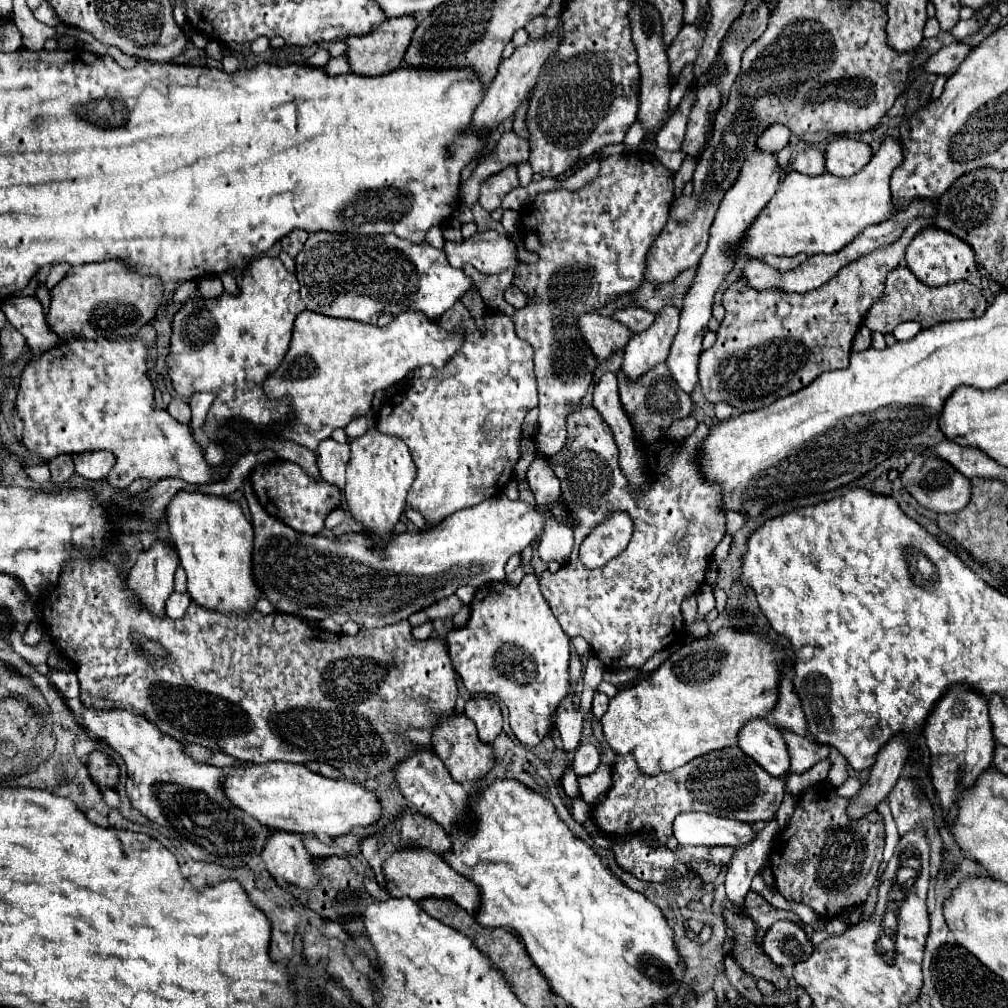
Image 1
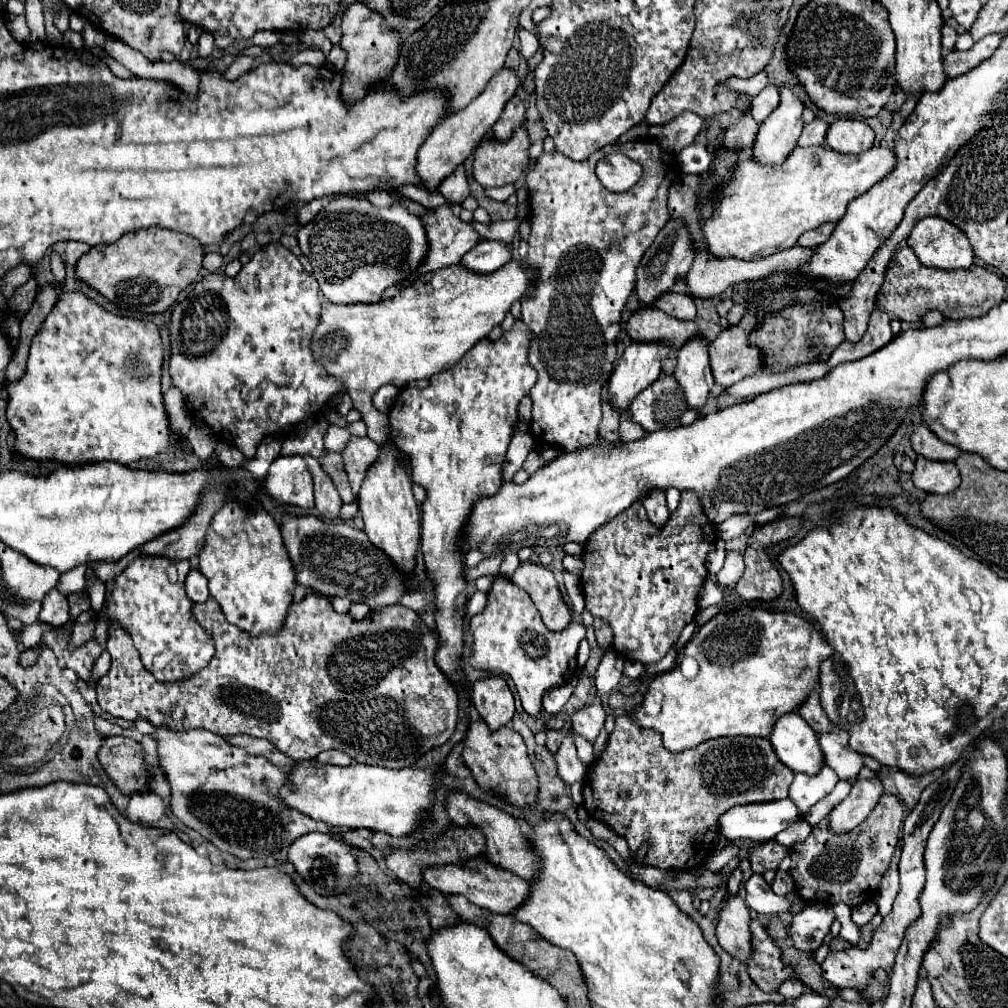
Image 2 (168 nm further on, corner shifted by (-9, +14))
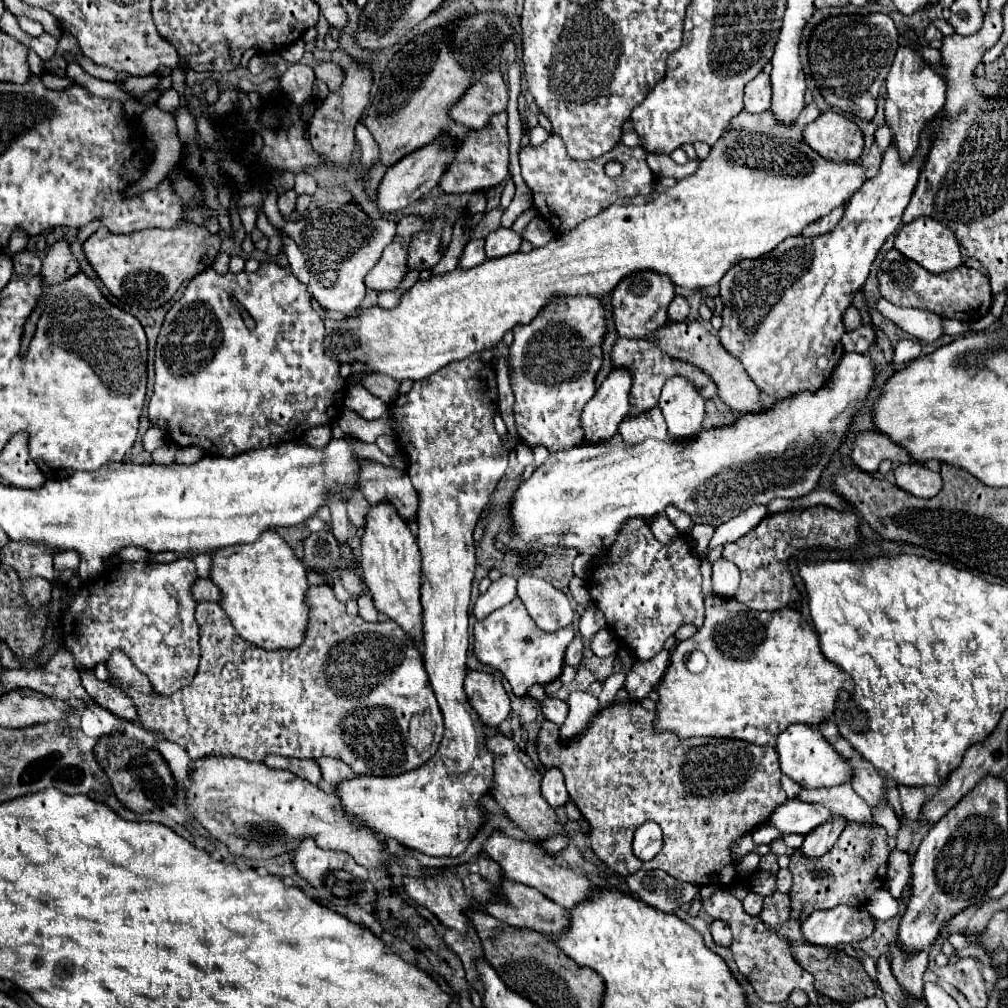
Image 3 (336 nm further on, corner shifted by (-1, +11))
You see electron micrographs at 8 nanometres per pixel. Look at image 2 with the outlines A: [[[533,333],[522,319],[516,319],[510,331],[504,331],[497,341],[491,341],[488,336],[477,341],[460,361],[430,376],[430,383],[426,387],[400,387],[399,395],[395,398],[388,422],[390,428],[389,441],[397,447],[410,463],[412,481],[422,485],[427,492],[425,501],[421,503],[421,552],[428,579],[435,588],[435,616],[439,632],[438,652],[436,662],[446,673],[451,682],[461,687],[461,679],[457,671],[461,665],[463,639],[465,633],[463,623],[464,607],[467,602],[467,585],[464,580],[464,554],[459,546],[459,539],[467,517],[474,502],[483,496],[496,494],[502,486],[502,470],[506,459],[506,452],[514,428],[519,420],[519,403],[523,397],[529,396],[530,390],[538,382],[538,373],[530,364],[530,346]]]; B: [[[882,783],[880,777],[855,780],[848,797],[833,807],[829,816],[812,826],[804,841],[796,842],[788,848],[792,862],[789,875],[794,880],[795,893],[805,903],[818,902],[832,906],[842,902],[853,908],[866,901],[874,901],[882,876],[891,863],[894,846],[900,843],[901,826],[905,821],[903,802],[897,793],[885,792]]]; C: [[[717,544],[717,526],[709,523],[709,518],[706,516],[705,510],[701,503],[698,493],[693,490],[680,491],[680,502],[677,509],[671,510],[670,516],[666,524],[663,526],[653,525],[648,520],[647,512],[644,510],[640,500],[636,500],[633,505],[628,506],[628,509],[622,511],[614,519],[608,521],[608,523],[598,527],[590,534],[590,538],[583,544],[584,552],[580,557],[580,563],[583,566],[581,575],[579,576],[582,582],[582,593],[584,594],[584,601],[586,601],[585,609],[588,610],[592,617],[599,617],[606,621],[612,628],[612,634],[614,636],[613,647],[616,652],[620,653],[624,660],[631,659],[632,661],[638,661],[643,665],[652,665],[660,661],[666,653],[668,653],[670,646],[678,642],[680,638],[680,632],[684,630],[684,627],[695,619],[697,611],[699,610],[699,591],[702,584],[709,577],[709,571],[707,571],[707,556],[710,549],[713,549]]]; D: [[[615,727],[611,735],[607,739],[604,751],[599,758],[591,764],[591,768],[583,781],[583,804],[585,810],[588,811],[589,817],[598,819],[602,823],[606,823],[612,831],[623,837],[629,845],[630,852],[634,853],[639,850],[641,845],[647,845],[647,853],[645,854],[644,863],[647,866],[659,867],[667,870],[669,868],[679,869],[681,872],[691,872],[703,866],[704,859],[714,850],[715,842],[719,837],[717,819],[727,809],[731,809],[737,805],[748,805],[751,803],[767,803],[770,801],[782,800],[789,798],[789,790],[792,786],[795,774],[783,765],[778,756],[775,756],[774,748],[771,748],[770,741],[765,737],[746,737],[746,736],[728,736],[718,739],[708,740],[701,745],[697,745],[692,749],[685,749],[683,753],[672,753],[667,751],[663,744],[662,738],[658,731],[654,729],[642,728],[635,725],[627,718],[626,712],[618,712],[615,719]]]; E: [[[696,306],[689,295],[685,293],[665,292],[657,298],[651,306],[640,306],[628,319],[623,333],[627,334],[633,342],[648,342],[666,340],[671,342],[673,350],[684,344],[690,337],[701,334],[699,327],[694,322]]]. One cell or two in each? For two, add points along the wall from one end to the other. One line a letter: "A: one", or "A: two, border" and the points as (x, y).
A: one
B: two, border (884, 791), (865, 817), (849, 831), (836, 833), (829, 826), (829, 816)
C: one
D: one
E: two, border (651, 305), (659, 308), (669, 316), (693, 320)

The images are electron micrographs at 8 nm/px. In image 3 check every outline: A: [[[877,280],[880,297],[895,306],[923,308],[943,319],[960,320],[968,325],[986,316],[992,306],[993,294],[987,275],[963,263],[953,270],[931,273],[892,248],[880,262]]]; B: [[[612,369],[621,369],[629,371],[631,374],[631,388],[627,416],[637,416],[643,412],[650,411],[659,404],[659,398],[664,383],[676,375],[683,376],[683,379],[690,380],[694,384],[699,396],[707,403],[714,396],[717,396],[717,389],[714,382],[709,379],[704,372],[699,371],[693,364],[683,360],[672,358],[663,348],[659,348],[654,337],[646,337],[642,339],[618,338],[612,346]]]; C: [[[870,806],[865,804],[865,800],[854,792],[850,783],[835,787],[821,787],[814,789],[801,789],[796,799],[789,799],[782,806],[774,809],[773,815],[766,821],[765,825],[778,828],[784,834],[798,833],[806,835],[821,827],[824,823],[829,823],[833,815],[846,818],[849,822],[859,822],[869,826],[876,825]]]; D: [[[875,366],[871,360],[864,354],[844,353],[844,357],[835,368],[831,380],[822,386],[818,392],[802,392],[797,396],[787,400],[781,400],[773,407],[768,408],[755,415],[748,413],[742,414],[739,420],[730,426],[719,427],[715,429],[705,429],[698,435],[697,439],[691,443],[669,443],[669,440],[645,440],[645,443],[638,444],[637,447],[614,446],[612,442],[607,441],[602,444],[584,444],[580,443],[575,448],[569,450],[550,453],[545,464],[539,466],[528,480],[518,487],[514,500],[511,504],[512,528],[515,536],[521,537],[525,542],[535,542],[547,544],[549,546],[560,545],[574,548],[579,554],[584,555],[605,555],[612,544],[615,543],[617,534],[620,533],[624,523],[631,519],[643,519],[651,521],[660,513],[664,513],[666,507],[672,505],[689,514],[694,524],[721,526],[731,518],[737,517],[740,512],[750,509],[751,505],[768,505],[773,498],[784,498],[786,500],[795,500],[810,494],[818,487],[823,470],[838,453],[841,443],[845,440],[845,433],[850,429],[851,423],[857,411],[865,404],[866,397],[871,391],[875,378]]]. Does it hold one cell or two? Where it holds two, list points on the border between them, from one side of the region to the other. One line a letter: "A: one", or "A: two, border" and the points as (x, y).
A: one
B: one
C: two, border (796, 799), (822, 803), (833, 814)
D: one

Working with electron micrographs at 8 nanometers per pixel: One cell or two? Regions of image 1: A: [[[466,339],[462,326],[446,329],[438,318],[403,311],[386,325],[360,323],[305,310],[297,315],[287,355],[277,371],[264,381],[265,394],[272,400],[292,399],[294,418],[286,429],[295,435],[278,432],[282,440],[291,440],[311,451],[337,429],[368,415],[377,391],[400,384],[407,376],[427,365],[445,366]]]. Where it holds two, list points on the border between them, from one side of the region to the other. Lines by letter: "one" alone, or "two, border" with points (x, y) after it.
A: one

